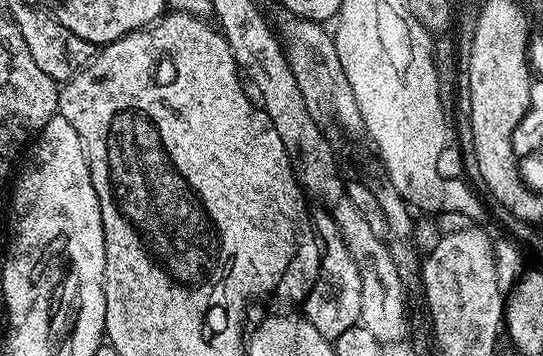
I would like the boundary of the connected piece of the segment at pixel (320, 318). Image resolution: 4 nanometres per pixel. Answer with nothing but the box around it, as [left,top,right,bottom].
[302,212,362,340]

